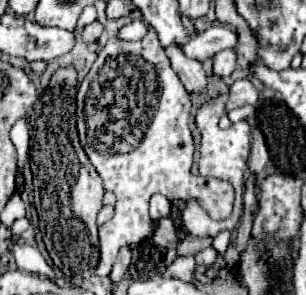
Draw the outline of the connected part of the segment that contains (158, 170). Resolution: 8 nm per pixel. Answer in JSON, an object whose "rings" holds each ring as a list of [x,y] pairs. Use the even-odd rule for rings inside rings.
{"rings":[[[149,30],[139,42],[125,42],[117,36],[107,40],[77,94],[79,140],[103,178],[105,190],[113,192],[117,198],[115,216],[99,228],[101,258],[95,272],[97,276],[111,273],[119,246],[139,244],[151,234],[153,222],[147,214],[147,206],[155,192],[167,196],[171,202],[175,198],[199,198],[215,220],[223,220],[231,214],[231,184],[191,174],[195,144],[189,130],[189,112],[189,92],[171,70],[155,30]]]}

